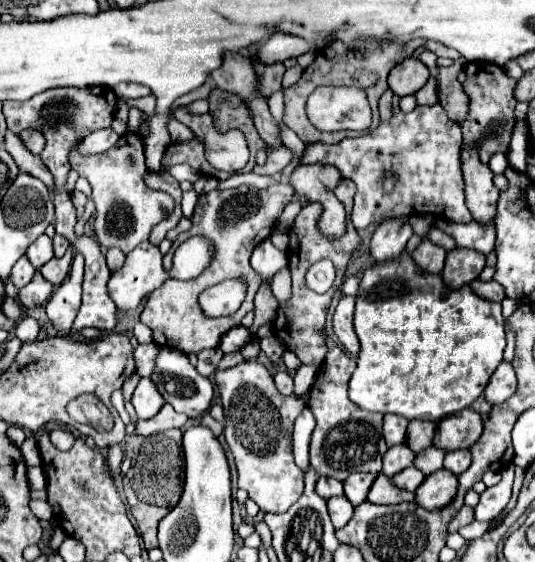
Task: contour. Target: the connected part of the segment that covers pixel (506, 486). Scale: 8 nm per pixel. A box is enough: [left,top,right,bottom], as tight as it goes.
[475,465,513,521]

